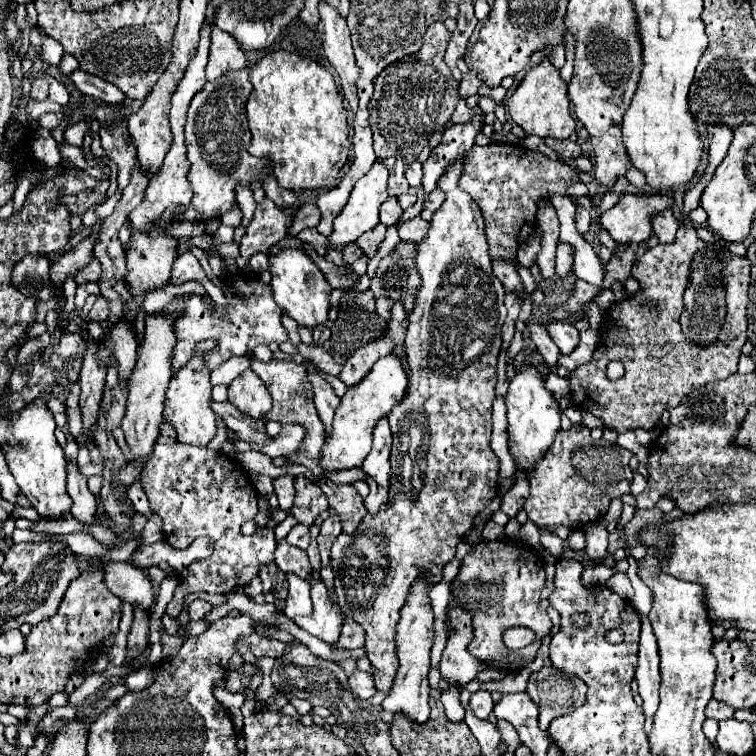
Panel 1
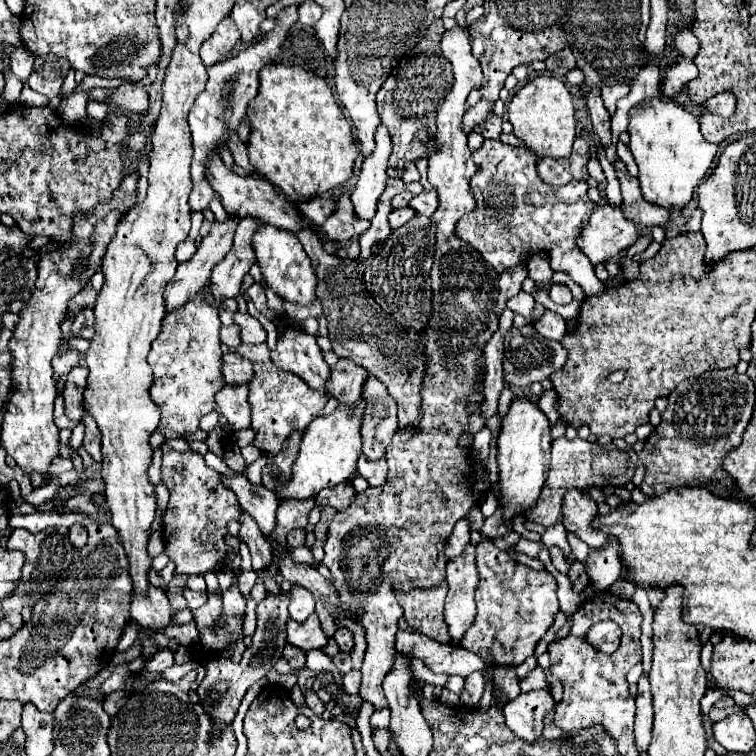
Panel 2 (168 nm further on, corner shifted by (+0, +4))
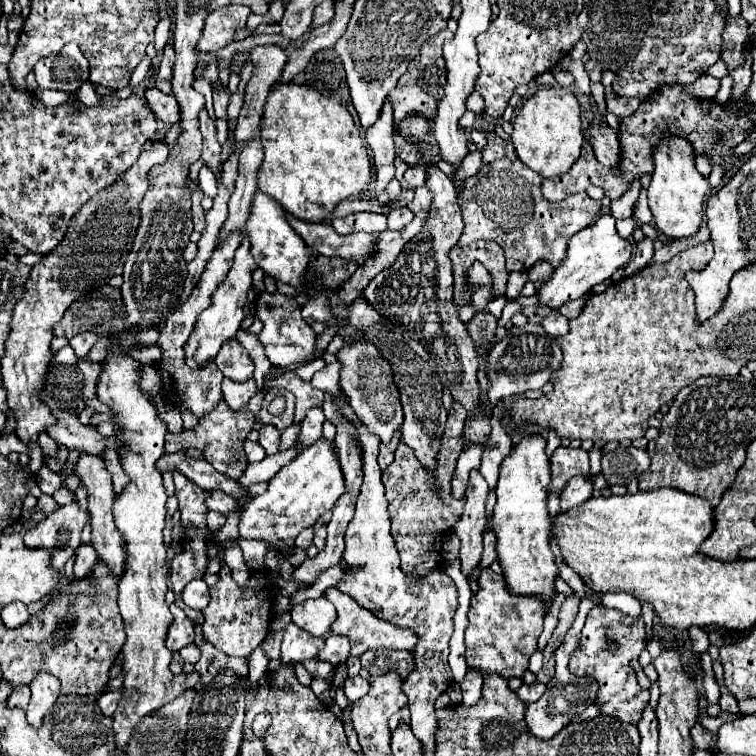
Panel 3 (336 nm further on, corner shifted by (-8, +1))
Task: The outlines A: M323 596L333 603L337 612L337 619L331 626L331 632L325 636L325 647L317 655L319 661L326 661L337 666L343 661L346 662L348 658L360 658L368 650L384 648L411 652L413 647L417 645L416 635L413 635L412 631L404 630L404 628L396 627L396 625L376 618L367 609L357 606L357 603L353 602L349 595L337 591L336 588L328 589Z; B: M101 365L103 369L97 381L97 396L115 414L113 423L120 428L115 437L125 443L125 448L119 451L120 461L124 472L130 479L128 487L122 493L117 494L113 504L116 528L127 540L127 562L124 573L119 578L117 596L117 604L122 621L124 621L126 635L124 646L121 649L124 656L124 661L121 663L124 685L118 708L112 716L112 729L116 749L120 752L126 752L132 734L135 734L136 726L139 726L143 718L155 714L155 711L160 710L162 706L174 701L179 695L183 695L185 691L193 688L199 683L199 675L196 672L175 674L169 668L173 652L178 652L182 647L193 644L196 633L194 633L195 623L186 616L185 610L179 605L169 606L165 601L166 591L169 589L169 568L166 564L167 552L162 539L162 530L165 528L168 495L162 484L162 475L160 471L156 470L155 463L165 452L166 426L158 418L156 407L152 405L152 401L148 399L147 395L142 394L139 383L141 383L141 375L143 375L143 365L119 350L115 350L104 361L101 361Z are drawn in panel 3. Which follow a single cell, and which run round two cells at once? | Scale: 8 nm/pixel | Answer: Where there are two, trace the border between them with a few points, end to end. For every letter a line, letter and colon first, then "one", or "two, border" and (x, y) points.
A: two, border (330, 633), (339, 634), (348, 640), (349, 657)
B: two, border (169, 606), (172, 622), (167, 630), (164, 643), (169, 650), (173, 651)

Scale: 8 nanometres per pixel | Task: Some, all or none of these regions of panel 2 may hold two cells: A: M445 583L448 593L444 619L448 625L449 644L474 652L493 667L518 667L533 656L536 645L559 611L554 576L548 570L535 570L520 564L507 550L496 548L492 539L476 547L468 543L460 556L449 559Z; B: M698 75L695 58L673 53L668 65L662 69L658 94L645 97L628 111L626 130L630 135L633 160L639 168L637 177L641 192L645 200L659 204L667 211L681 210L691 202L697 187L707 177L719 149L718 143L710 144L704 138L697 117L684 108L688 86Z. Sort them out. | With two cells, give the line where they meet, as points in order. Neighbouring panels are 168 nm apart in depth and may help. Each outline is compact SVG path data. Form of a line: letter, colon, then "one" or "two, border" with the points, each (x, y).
A: two, border (475, 547), (478, 575), (474, 590), (476, 613), (460, 644)
B: one

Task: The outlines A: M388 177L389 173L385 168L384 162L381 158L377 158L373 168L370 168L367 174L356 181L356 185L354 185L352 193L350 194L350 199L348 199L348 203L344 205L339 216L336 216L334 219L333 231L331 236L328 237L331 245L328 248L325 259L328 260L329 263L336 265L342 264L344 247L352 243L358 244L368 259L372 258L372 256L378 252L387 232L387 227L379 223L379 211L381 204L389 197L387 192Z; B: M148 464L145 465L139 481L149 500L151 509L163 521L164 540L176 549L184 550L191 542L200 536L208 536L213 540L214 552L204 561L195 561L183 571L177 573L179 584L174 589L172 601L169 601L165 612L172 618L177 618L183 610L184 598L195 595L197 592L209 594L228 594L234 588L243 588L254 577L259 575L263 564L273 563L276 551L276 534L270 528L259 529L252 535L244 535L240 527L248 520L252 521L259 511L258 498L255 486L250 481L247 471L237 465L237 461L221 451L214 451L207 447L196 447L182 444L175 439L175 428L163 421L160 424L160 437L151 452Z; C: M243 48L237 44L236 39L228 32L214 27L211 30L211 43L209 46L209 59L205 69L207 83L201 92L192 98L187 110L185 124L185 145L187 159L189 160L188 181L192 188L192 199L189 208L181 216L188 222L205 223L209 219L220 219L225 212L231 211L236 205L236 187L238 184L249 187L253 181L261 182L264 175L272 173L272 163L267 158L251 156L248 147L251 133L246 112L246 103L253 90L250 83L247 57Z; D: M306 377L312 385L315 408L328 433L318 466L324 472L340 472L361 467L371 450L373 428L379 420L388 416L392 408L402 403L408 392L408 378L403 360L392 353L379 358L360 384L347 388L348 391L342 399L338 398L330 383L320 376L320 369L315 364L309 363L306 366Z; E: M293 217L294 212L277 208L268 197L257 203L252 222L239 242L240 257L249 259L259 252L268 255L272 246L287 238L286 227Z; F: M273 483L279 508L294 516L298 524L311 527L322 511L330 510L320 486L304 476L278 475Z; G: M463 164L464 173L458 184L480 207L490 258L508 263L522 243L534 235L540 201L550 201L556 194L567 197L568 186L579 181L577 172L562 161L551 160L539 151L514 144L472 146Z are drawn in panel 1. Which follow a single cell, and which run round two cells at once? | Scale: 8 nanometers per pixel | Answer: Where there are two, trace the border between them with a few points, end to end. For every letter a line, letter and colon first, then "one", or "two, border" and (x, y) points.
A: two, border (379, 223), (367, 229), (355, 243)
B: one
C: two, border (247, 70), (230, 70), (218, 78), (207, 81)
D: two, border (341, 399), (335, 407), (328, 433)
E: one
F: two, border (295, 478), (293, 480), (294, 496), (292, 505), (289, 508), (290, 513)
G: one

